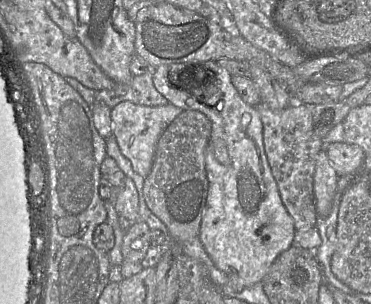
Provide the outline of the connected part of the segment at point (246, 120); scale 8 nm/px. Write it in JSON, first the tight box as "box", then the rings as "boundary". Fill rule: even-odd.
{"box":[151,60,296,287],"boundary":[[[211,60],[202,64],[194,64],[194,66],[202,66],[202,68],[207,70],[207,77],[212,75],[215,80],[222,94],[216,107],[202,102],[204,101],[202,100],[203,97],[200,98],[202,83],[200,86],[193,86],[176,81],[172,64],[162,64],[151,69],[153,71],[153,83],[157,91],[168,100],[168,103],[181,108],[183,111],[199,111],[207,116],[212,123],[211,137],[205,151],[205,168],[209,188],[201,220],[199,238],[217,268],[229,276],[238,277],[245,287],[250,287],[261,282],[275,259],[294,244],[296,233],[294,220],[282,202],[278,185],[267,160],[263,143],[263,123],[257,108],[248,105],[242,100],[232,84],[232,75],[219,66],[217,61]],[[218,140],[226,142],[229,155],[229,163],[227,165],[220,164],[214,156]]]}

